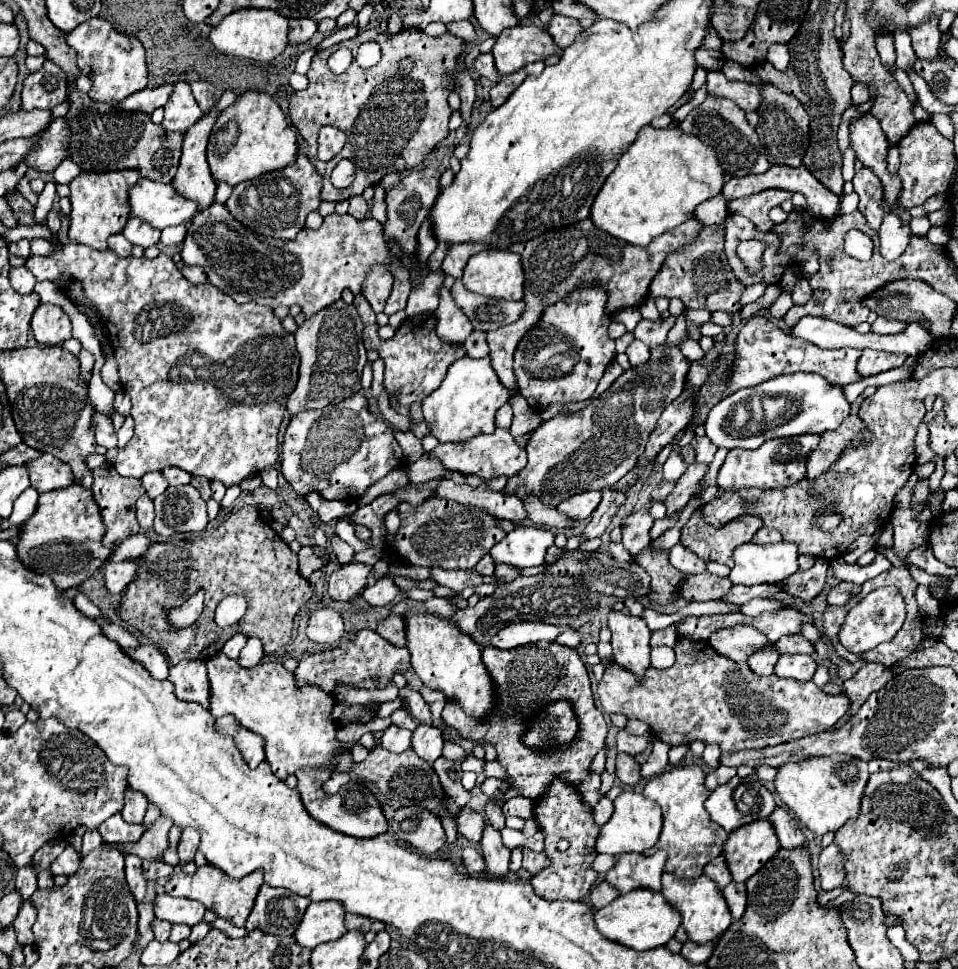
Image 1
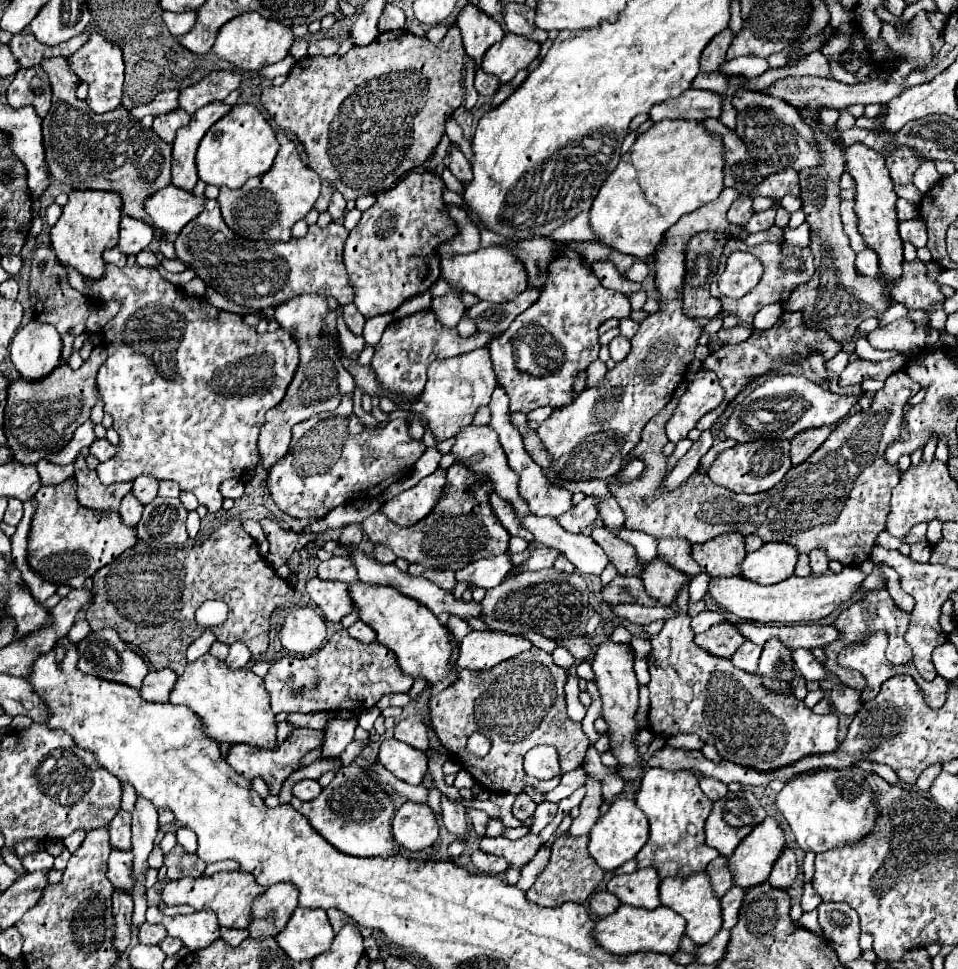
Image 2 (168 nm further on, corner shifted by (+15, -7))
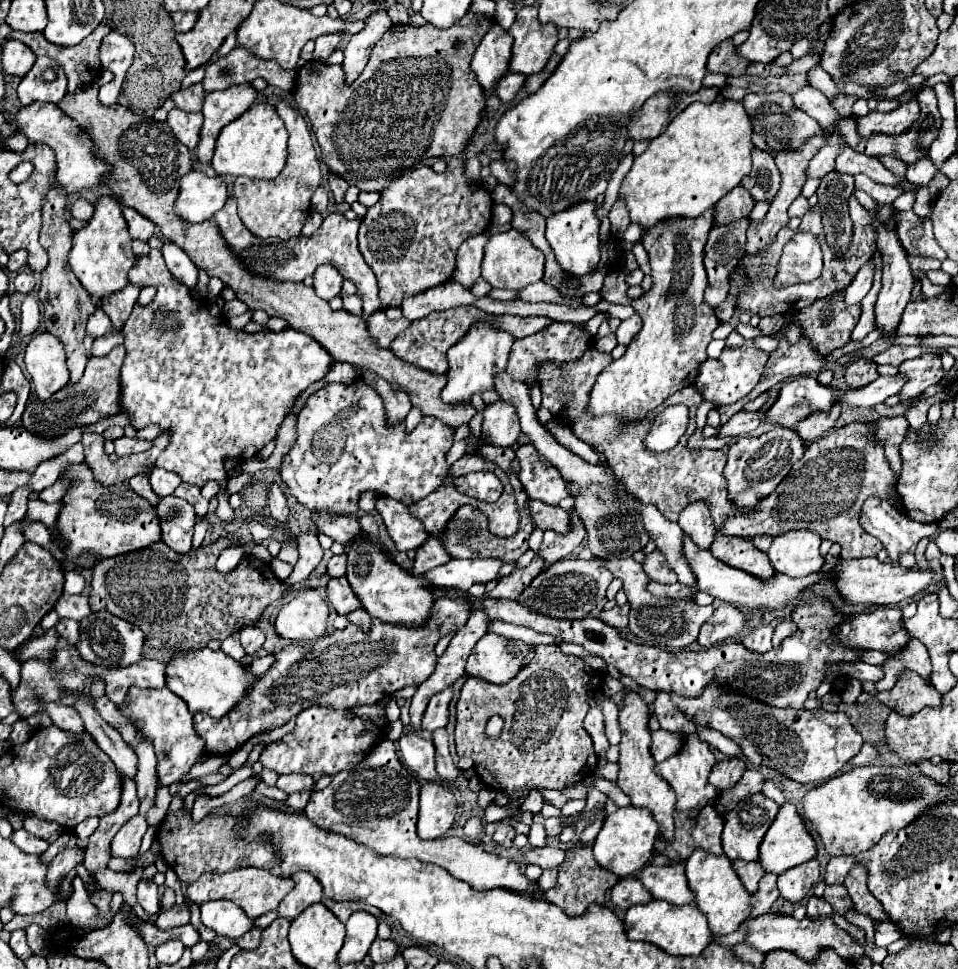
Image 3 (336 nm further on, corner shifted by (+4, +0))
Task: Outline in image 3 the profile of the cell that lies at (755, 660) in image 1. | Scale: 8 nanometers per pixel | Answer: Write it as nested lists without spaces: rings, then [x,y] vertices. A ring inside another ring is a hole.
[[[761,626],[761,628],[753,630],[751,634],[747,634],[743,638],[743,646],[753,650],[753,652],[765,654],[765,652],[771,650],[771,636],[773,636],[773,628],[771,626]]]

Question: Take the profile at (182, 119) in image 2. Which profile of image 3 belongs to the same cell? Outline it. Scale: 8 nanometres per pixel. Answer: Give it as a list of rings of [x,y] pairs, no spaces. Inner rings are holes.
[[[173,108],[167,116],[167,124],[171,126],[179,142],[183,142],[189,150],[193,150],[195,142],[199,142],[199,126],[203,124],[203,114],[201,112],[181,112]]]

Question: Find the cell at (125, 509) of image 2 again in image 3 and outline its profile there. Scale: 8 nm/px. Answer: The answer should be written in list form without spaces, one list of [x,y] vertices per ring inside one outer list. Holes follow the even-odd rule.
[[[137,474],[137,476],[133,476],[131,480],[129,480],[129,486],[131,486],[131,490],[135,492],[135,494],[139,494],[141,498],[145,498],[151,506],[155,506],[155,502],[159,502],[159,496],[151,490],[151,486],[149,486],[149,478],[147,478],[147,474]]]

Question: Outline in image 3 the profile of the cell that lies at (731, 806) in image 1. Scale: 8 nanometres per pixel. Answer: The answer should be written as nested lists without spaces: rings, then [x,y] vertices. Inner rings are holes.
[[[761,792],[747,796],[725,816],[723,850],[729,860],[757,860],[759,842],[773,824],[779,804],[765,798]]]

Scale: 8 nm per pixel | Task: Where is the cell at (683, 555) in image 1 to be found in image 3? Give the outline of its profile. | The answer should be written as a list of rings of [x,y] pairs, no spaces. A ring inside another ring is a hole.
[[[703,502],[687,506],[687,510],[683,510],[679,518],[679,526],[701,550],[707,550],[715,538],[715,528],[711,526],[711,514],[707,514],[707,506],[703,506]]]

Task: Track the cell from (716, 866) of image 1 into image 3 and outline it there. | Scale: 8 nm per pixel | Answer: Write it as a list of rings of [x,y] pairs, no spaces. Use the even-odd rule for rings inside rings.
[[[733,860],[733,868],[737,872],[737,876],[741,878],[743,886],[751,892],[755,890],[755,886],[759,884],[759,878],[765,874],[765,870],[761,868],[759,862],[743,862],[743,860]]]

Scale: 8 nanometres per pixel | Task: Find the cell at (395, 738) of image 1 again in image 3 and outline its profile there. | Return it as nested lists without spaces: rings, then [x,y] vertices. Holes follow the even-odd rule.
[[[405,734],[399,738],[399,756],[401,764],[407,766],[407,770],[415,772],[421,780],[435,780],[435,746],[433,742],[427,742],[415,734]]]

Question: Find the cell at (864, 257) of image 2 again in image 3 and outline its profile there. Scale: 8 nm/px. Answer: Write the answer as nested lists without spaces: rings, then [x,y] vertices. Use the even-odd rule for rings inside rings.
[[[871,258],[869,262],[865,262],[865,264],[863,264],[863,268],[859,270],[859,274],[855,274],[855,278],[853,278],[851,286],[845,290],[847,304],[857,304],[859,300],[863,300],[863,298],[865,298],[865,294],[871,290],[875,270],[877,270],[877,264],[875,264],[875,260],[873,260],[873,258]]]

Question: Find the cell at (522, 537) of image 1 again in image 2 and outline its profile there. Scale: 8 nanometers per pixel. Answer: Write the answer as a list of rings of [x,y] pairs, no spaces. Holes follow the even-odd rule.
[[[498,555],[490,559],[480,559],[474,561],[472,565],[466,565],[464,569],[456,571],[456,581],[458,583],[468,583],[468,587],[482,587],[482,589],[492,589],[504,581],[508,571],[512,569],[510,565],[510,555]]]

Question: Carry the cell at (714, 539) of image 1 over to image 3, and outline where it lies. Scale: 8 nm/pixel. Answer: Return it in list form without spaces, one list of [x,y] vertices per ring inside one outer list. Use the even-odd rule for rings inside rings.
[[[717,534],[709,550],[717,560],[733,568],[747,570],[749,574],[761,578],[771,578],[773,574],[773,566],[767,554],[757,550],[749,538],[723,538]]]

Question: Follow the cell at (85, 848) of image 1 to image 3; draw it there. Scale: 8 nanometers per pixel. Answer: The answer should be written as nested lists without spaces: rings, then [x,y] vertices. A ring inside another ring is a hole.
[[[87,818],[83,820],[77,828],[75,828],[75,834],[81,838],[81,840],[87,840],[99,826],[99,818]]]

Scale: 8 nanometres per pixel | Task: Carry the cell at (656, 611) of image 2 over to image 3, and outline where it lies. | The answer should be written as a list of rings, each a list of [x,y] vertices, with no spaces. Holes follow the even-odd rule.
[[[623,604],[623,606],[615,606],[613,610],[599,612],[597,618],[601,618],[603,622],[607,622],[609,626],[627,628],[627,624],[629,624],[629,610],[631,610],[631,606],[629,604]]]

